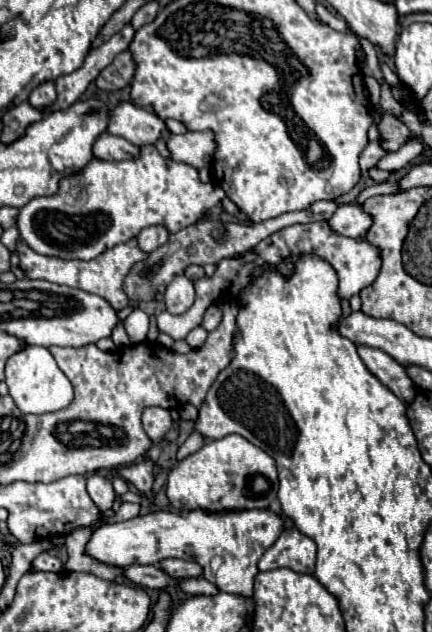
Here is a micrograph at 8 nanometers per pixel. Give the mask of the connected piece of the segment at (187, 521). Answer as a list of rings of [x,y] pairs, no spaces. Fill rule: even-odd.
[[[193,510],[187,516],[173,512],[151,512],[125,522],[111,522],[95,528],[85,546],[85,554],[101,564],[127,568],[131,564],[159,564],[167,558],[195,560],[203,566],[203,576],[215,582],[221,592],[251,598],[253,578],[259,572],[257,562],[261,554],[277,540],[283,530],[283,520],[271,510],[243,510],[207,514]],[[221,556],[223,564],[217,574],[211,574],[211,558]]]

